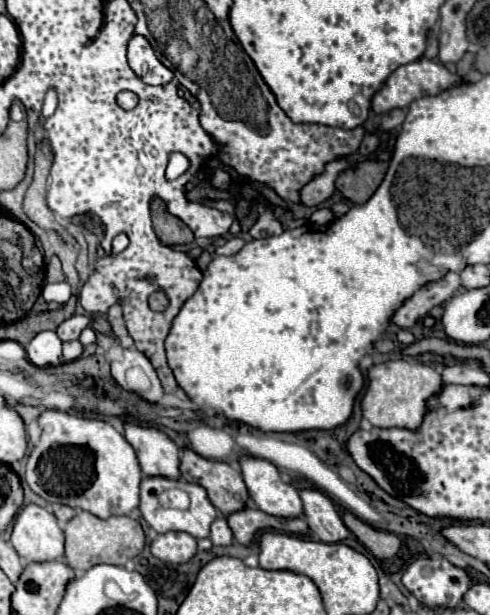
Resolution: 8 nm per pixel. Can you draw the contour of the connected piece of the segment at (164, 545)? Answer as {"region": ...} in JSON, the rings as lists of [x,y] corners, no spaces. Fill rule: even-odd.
{"region":[[[170,531],[164,535],[158,535],[152,545],[152,555],[166,561],[166,563],[188,563],[196,555],[196,539],[182,531]]]}

